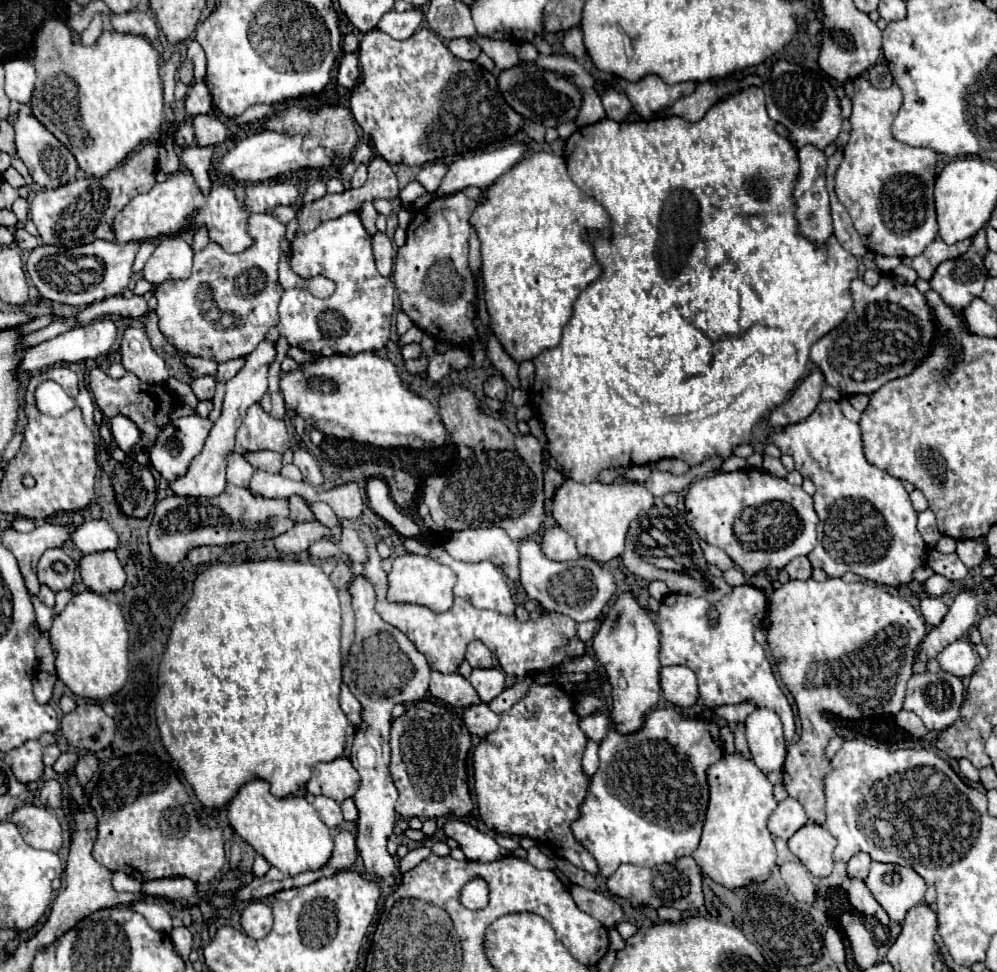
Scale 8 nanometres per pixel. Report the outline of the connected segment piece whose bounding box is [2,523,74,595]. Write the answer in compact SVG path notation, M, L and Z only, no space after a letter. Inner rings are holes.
M44 523L36 527L32 533L18 533L14 529L6 529L2 533L4 547L16 557L22 577L26 581L26 589L30 595L38 595L40 583L36 577L36 565L42 553L50 547L60 547L72 533L74 525L64 527L64 525L52 525Z

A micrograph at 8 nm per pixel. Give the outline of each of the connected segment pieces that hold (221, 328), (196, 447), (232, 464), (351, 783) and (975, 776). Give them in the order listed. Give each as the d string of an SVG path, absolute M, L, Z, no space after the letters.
M256 215L248 219L248 231L256 237L256 245L246 249L240 255L230 255L220 249L220 245L208 243L202 251L194 255L192 275L184 281L166 281L158 285L154 295L158 299L158 327L166 341L188 353L192 357L212 359L216 363L224 363L236 357L250 355L256 345L260 345L270 327L278 325L278 303L284 289L278 283L278 259L280 259L280 241L286 235L286 223L278 221L272 215Z
M188 415L188 417L178 417L178 419L172 419L160 433L160 437L156 439L154 447L152 447L152 453L150 453L150 461L152 461L152 467L168 481L176 481L178 477L182 477L192 459L204 449L204 441L208 437L208 431L212 429L214 421L210 421L208 417L200 417L200 415Z
M230 453L226 457L226 481L238 487L248 487L254 475L254 467L238 453Z
M338 757L330 763L318 763L314 767L312 779L306 783L308 793L326 795L338 803L352 797L358 789L360 775L352 767L350 759Z
M960 759L958 763L960 763L960 773L962 773L968 781L972 781L972 783L980 783L980 771L978 771L968 759Z

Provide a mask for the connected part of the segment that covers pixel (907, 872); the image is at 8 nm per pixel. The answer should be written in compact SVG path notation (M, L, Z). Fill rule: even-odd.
M874 861L864 883L896 923L902 923L906 911L924 901L926 893L924 879L912 867L892 863Z

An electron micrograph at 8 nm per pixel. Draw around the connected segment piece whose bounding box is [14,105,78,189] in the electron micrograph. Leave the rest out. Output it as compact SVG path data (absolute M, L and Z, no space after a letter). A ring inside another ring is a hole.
M22 105L18 123L14 125L14 131L16 131L16 155L28 167L28 173L34 179L34 183L38 183L44 189L62 187L62 185L66 185L66 183L70 183L74 179L74 175L78 171L78 163L76 163L74 155L64 145L60 145L60 141L56 141L56 137L52 137L52 133L48 133L48 129L44 129L44 125L40 125L28 113L28 109L30 109L28 105Z

